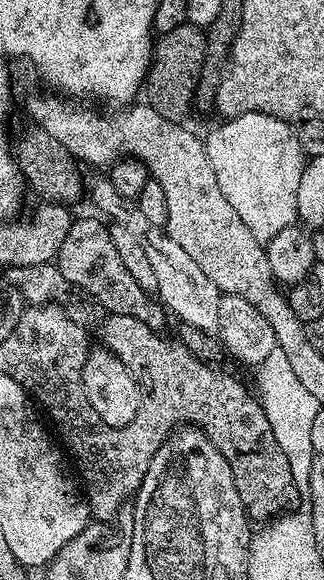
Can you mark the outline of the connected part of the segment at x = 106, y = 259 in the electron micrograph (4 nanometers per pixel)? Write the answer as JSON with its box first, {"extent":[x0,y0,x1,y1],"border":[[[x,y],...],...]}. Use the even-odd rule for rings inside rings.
{"extent":[54,217,166,331],"border":[[[92,217],[73,220],[70,231],[56,255],[54,264],[74,288],[80,289],[93,302],[96,301],[108,313],[117,313],[120,317],[133,317],[133,322],[157,331],[163,330],[166,309],[155,296],[149,295],[134,279],[130,279],[130,271],[122,267],[122,259],[118,259],[118,250],[114,248],[109,226],[95,221]]]}

